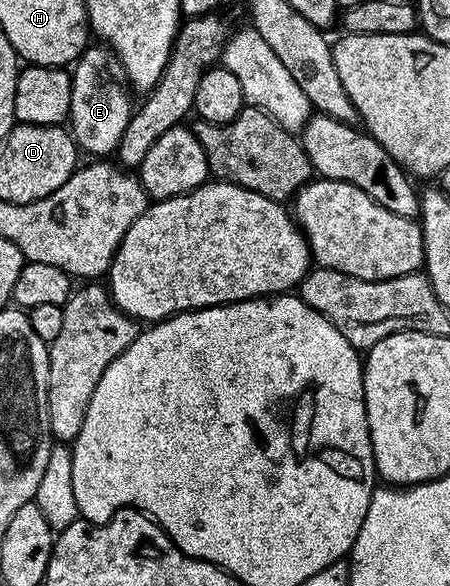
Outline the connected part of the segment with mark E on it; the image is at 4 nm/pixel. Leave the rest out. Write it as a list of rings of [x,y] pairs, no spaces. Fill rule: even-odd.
[[[88,46],[84,48],[83,53],[79,55],[79,59],[73,65],[71,101],[69,102],[69,131],[72,138],[75,139],[75,147],[80,153],[88,152],[91,158],[107,158],[110,157],[107,156],[110,152],[112,155],[119,151],[119,143],[125,134],[125,126],[129,126],[133,103],[131,104],[132,93],[129,91],[128,85],[121,82],[117,75],[120,67],[118,60],[115,59],[114,52],[103,46],[98,47]]]

